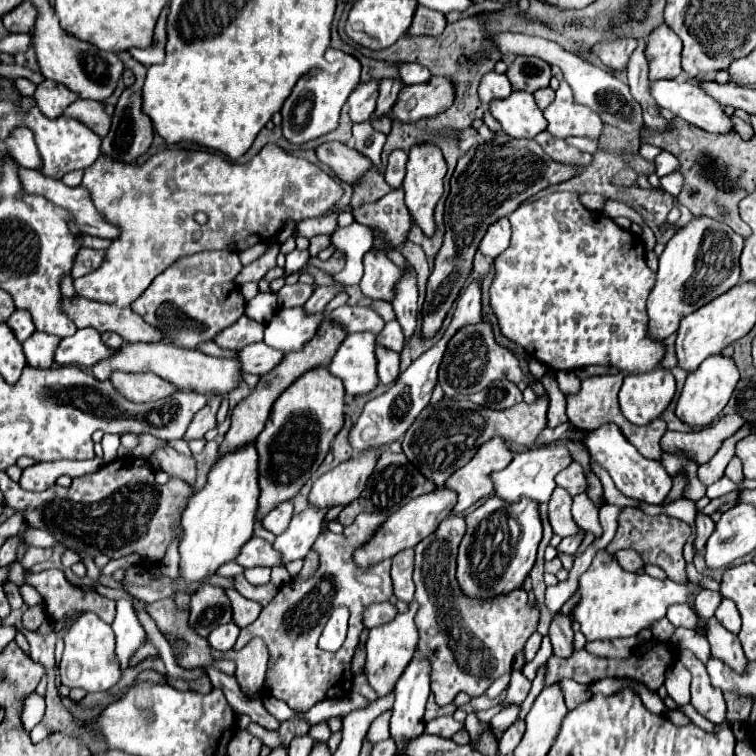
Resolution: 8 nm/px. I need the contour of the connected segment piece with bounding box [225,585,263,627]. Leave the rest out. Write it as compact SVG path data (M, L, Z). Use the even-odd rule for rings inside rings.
M229 585L227 589L227 597L231 599L231 607L233 607L233 621L239 625L239 627L247 627L251 625L259 613L261 613L261 603L257 601L249 601L247 597L241 597L239 593L233 593L233 587Z

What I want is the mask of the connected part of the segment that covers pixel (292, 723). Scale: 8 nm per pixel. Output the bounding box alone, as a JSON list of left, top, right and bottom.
[279,719,309,749]

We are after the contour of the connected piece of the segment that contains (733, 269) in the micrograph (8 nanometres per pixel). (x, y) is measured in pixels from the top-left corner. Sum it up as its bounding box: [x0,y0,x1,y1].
[647,217,743,337]

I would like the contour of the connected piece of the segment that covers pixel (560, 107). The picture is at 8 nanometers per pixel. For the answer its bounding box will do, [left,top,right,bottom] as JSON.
[543,81,603,141]

